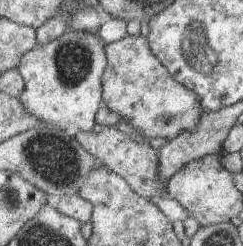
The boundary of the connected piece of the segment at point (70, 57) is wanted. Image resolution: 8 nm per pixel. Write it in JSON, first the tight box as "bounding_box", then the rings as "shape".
{"bounding_box":[18,29,107,132],"shape":[[[68,29],[61,37],[35,47],[23,57],[18,70],[24,78],[26,89],[19,100],[23,101],[24,105],[47,125],[55,124],[63,131],[77,126],[79,131],[91,132],[95,124],[98,124],[96,116],[104,105],[103,81],[107,65],[106,45],[99,34]]]}

